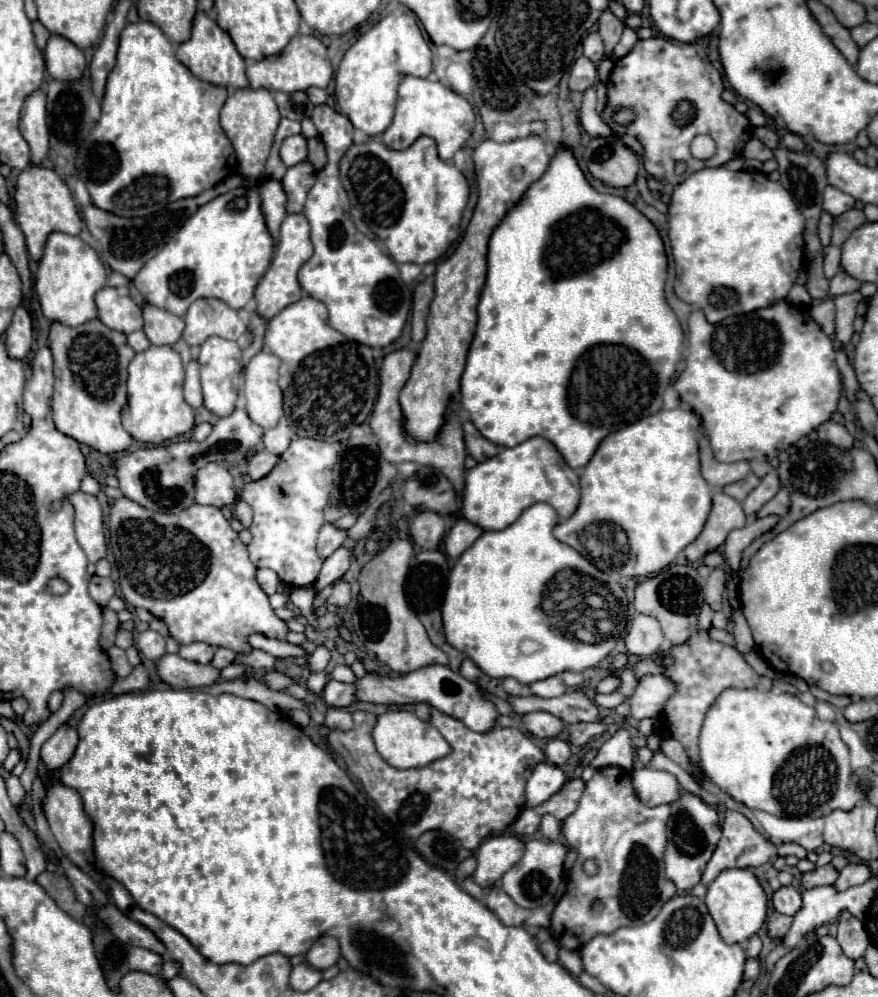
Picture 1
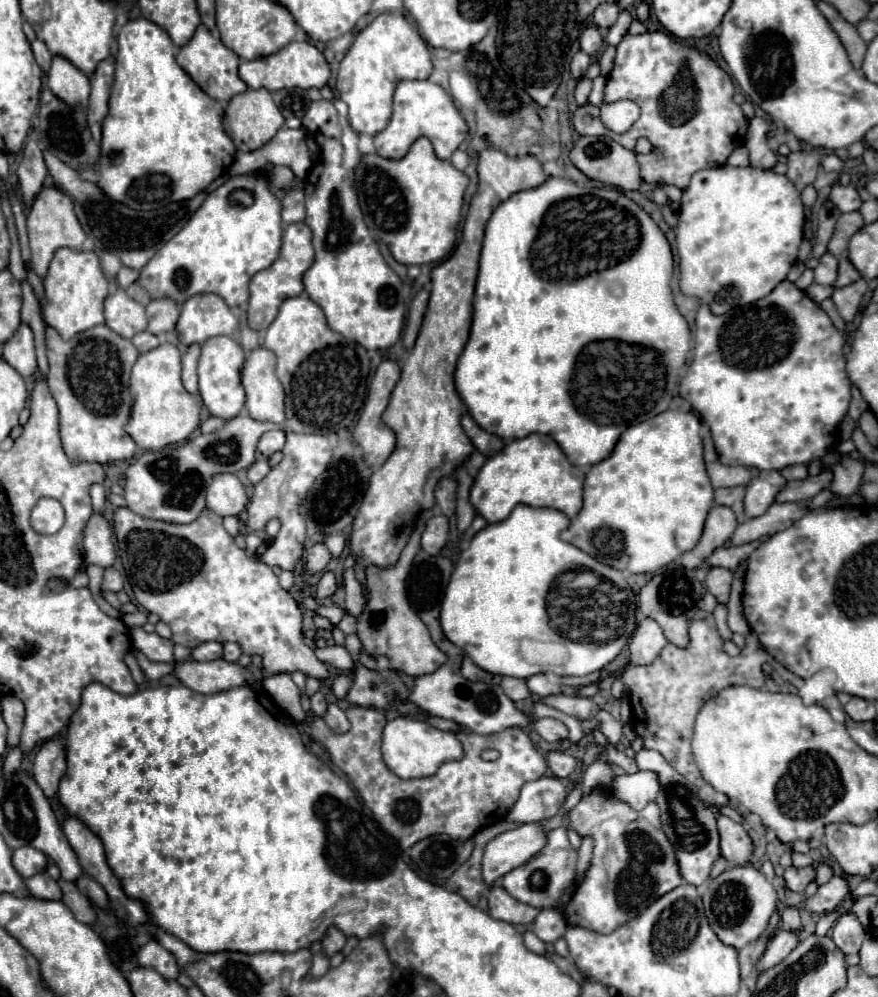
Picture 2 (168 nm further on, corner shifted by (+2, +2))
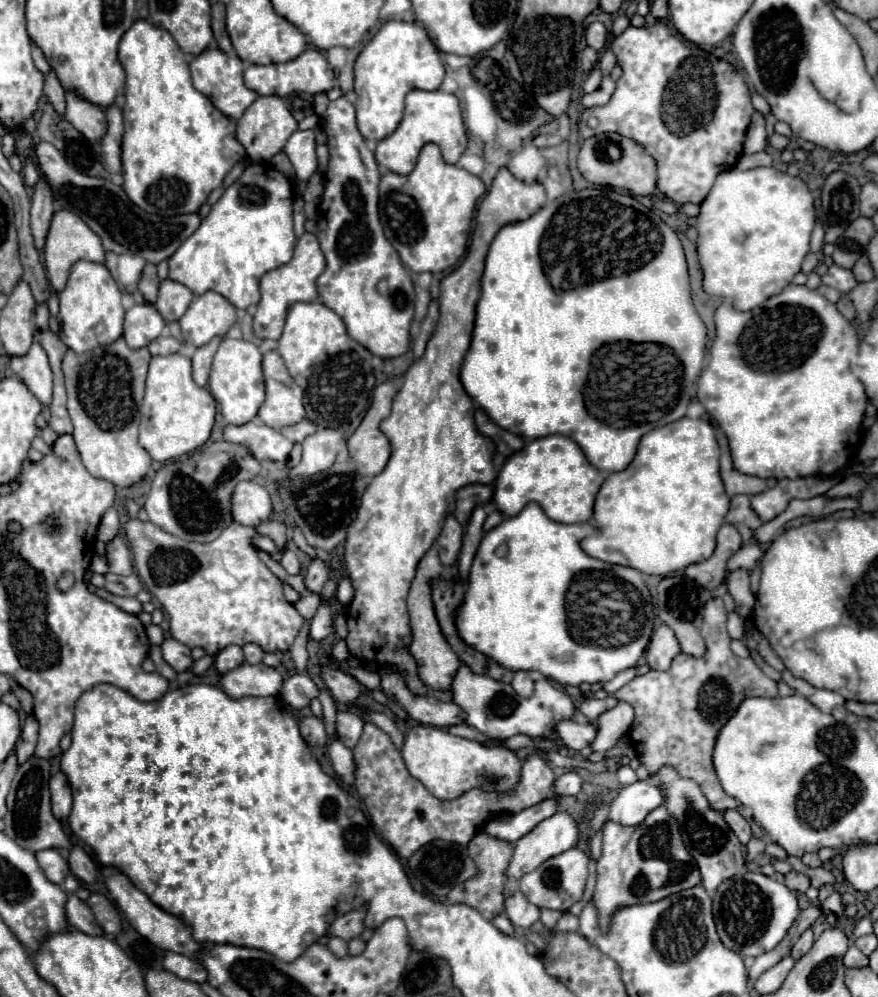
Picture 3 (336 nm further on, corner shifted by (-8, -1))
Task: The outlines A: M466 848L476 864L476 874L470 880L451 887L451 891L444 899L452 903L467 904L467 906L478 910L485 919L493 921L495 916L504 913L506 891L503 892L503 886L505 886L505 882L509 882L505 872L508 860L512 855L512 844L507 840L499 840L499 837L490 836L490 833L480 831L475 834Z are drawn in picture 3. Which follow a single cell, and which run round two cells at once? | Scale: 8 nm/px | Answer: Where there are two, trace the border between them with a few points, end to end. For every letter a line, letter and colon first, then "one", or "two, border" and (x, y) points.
A: one

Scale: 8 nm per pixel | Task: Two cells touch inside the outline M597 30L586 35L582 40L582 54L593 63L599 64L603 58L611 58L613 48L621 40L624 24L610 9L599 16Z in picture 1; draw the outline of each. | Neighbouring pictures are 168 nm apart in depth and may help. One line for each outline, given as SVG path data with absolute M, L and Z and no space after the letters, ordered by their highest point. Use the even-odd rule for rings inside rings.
M610 9L603 11L603 14L599 16L597 30L604 44L604 58L611 58L613 48L621 40L623 34L624 24L616 17Z
M598 30L592 31L582 40L582 54L593 63L599 64L604 58L604 44Z

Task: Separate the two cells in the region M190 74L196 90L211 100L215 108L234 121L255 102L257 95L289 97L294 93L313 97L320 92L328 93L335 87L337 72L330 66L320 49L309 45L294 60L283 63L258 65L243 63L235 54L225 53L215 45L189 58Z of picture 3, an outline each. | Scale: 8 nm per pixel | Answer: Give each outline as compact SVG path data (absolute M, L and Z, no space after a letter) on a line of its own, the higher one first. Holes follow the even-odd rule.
M215 45L189 58L190 74L196 90L211 100L215 108L234 121L255 102L257 94L244 84L245 63L235 54L225 53Z
M309 45L294 60L269 65L247 64L244 69L244 84L257 95L275 95L284 98L294 93L302 93L313 97L320 92L328 93L334 88L336 75L337 72L330 66L324 53Z

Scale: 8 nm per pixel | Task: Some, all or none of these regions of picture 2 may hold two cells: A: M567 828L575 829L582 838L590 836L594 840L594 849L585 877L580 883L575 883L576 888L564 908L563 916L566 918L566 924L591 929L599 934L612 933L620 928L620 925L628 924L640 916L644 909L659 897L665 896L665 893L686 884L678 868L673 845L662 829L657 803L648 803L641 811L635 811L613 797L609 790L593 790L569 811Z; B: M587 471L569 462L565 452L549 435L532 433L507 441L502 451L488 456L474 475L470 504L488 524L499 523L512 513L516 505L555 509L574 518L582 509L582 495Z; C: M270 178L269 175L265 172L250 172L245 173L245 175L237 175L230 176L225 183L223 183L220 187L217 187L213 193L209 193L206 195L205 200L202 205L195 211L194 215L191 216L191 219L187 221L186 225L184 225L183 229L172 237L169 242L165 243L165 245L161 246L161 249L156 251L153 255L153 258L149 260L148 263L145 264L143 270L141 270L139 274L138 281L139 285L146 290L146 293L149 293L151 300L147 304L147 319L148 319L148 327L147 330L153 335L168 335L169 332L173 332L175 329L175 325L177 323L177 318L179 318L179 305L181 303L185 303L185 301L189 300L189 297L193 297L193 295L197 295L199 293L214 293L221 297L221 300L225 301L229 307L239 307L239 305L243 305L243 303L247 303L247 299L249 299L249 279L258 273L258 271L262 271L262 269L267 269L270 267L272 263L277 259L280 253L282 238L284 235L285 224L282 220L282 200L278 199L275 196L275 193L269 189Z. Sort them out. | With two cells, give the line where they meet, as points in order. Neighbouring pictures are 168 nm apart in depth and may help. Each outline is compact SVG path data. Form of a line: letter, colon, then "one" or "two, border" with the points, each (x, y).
A: one
B: one
C: two, border (151, 299), (166, 295), (178, 305)

